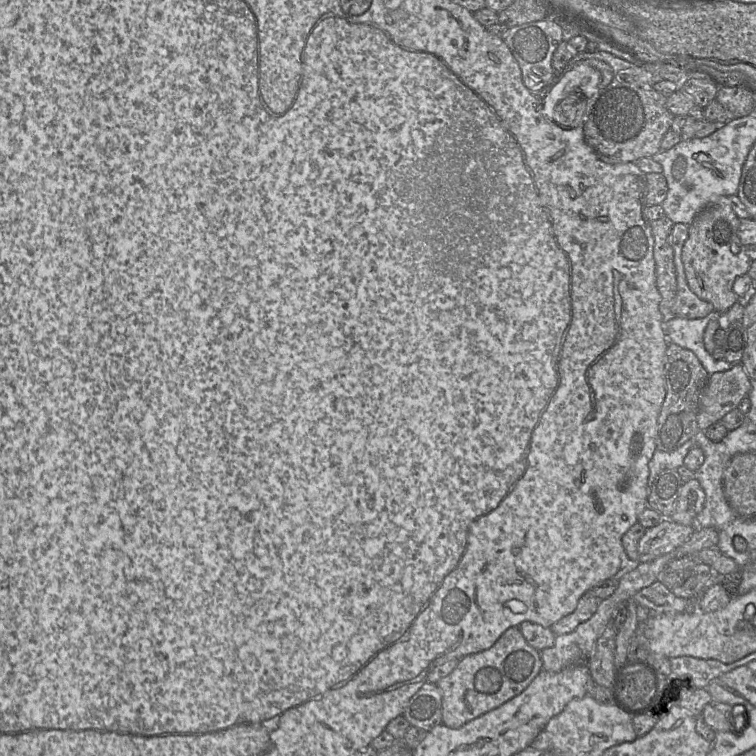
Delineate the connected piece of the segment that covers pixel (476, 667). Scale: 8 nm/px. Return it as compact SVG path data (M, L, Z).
M519 627L508 628L492 647L463 657L449 675L436 683L442 695L442 724L458 729L467 722L501 706L522 693L542 669L540 651L526 641Z

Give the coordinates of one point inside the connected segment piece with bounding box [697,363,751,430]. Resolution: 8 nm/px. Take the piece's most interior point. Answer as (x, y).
(723, 392)

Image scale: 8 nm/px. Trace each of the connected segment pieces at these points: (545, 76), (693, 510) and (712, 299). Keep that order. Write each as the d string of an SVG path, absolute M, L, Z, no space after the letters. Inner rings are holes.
M546 18L508 28L501 36L516 59L522 73L524 85L534 94L542 94L556 79L552 57L558 45L564 40L561 23Z
M696 478L685 482L681 488L680 494L678 496L678 498L676 499L675 503L674 503L674 511L673 514L671 515L670 518L664 518L664 519L671 519L676 523L682 524L682 525L686 525L686 526L693 526L696 520L696 517L698 516L698 514L703 510L705 504L705 492L702 489L700 483L698 482L698 480Z
M729 197L716 200L690 224L689 236L682 250L690 289L697 297L711 303L717 314L728 311L738 302L738 296L733 290L735 280L748 273L752 262L738 237L739 224L740 219L730 206Z

